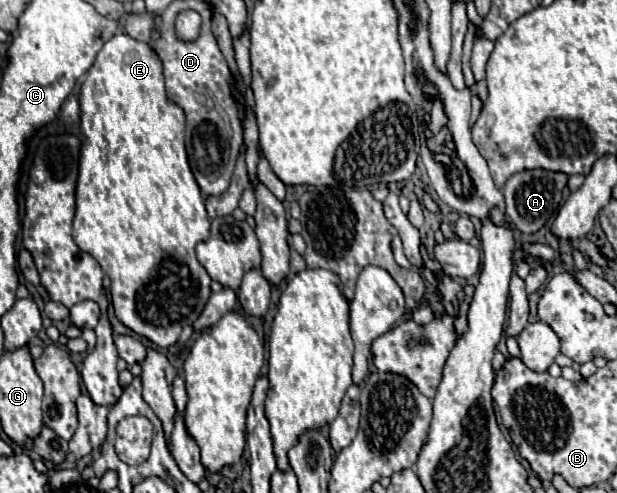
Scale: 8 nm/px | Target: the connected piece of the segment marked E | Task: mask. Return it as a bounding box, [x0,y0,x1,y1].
[72,34,212,348]

